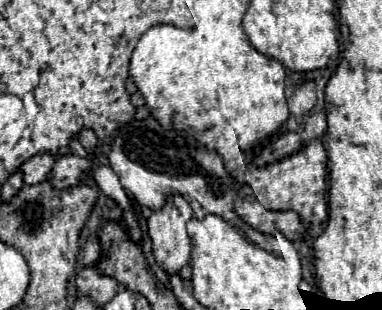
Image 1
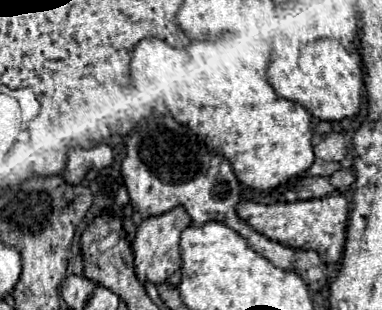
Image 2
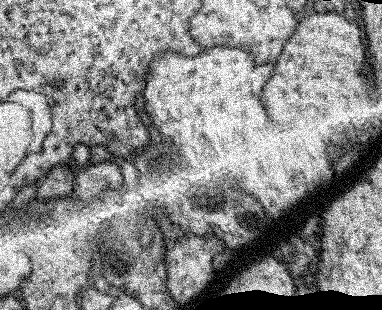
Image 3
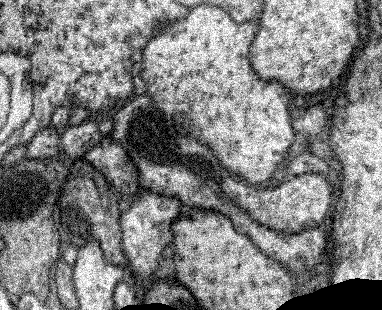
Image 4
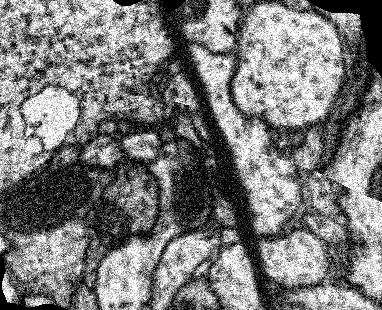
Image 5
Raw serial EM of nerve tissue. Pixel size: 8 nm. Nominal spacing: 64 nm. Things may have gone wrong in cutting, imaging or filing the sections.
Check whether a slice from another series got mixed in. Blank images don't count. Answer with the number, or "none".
none

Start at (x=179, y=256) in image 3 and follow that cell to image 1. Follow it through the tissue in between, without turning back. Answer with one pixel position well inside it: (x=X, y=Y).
(x=169, y=230)

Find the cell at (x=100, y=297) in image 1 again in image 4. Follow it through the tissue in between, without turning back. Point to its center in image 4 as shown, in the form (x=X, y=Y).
(x=64, y=273)

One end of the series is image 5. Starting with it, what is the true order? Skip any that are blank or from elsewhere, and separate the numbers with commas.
5, 4, 3, 2, 1

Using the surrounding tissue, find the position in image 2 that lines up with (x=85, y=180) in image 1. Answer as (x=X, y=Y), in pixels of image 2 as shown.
(x=87, y=181)

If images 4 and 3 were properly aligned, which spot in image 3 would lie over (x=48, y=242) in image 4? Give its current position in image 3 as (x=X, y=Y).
(x=78, y=270)

